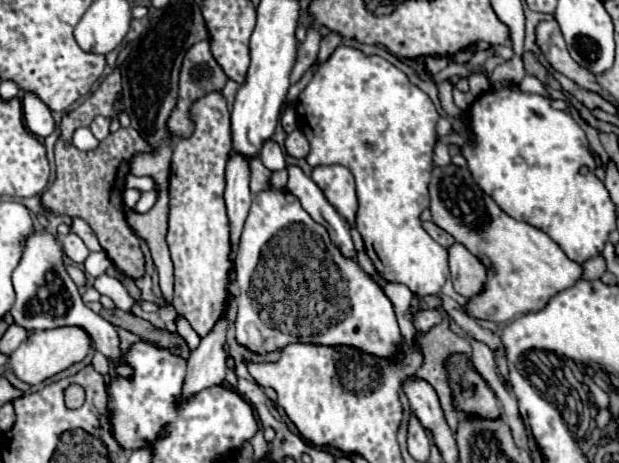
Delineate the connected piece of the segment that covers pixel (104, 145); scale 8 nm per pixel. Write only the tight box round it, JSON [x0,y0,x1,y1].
[41,43,155,279]

